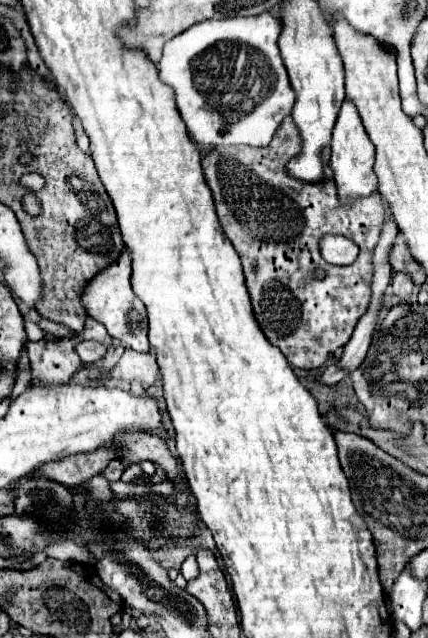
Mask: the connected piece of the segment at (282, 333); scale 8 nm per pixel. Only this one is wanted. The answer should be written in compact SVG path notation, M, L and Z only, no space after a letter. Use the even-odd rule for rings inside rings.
M285 117L285 121L279 125L277 133L273 135L273 141L271 145L263 147L263 149L257 149L257 147L215 147L207 157L203 157L203 173L205 173L205 181L213 193L213 199L215 199L215 209L217 209L217 217L219 217L219 223L221 223L221 229L223 233L227 235L227 239L231 241L231 245L235 247L235 251L239 253L241 257L241 263L243 263L243 273L245 273L245 281L247 281L247 291L249 291L249 297L251 297L251 303L253 303L253 313L255 313L255 319L261 327L261 331L265 333L265 337L281 349L281 353L285 355L287 363L291 367L299 367L299 369L317 369L321 365L325 365L329 353L333 353L335 349L343 347L349 339L351 339L351 333L355 329L355 323L357 319L365 313L367 305L369 305L369 285L371 285L371 273L373 273L373 265L371 265L371 251L373 247L377 245L377 237L381 233L381 223L383 223L383 207L381 207L381 195L375 193L363 201L355 201L353 205L339 205L337 201L337 189L335 189L335 183L331 179L325 179L325 183L305 183L305 181L297 181L293 177L289 177L285 173L285 163L289 161L289 157L293 157L297 153L301 145L301 137L299 137L299 131L297 127L293 125L293 119L291 117ZM325 235L343 235L347 239L351 239L353 243L357 243L361 247L359 251L359 257L351 263L351 265L331 265L327 263L323 257L321 257L321 249L319 249L319 243ZM317 267L323 267L325 269L325 279L323 281L317 281L313 277L313 271Z

